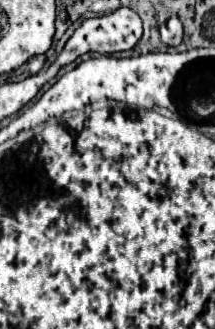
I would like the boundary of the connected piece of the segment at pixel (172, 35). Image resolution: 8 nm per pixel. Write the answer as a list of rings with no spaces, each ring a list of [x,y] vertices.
[[[171,17],[167,19],[163,25],[161,25],[161,41],[165,45],[171,45],[171,47],[177,47],[181,41],[183,41],[183,25],[177,17]]]

